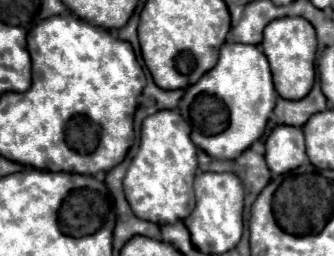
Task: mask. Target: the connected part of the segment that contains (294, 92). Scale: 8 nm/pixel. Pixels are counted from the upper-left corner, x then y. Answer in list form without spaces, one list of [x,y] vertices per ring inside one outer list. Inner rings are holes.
[[[278,18],[264,28],[262,52],[266,54],[274,78],[276,92],[286,100],[304,98],[314,84],[314,56],[316,56],[316,32],[304,18]]]

